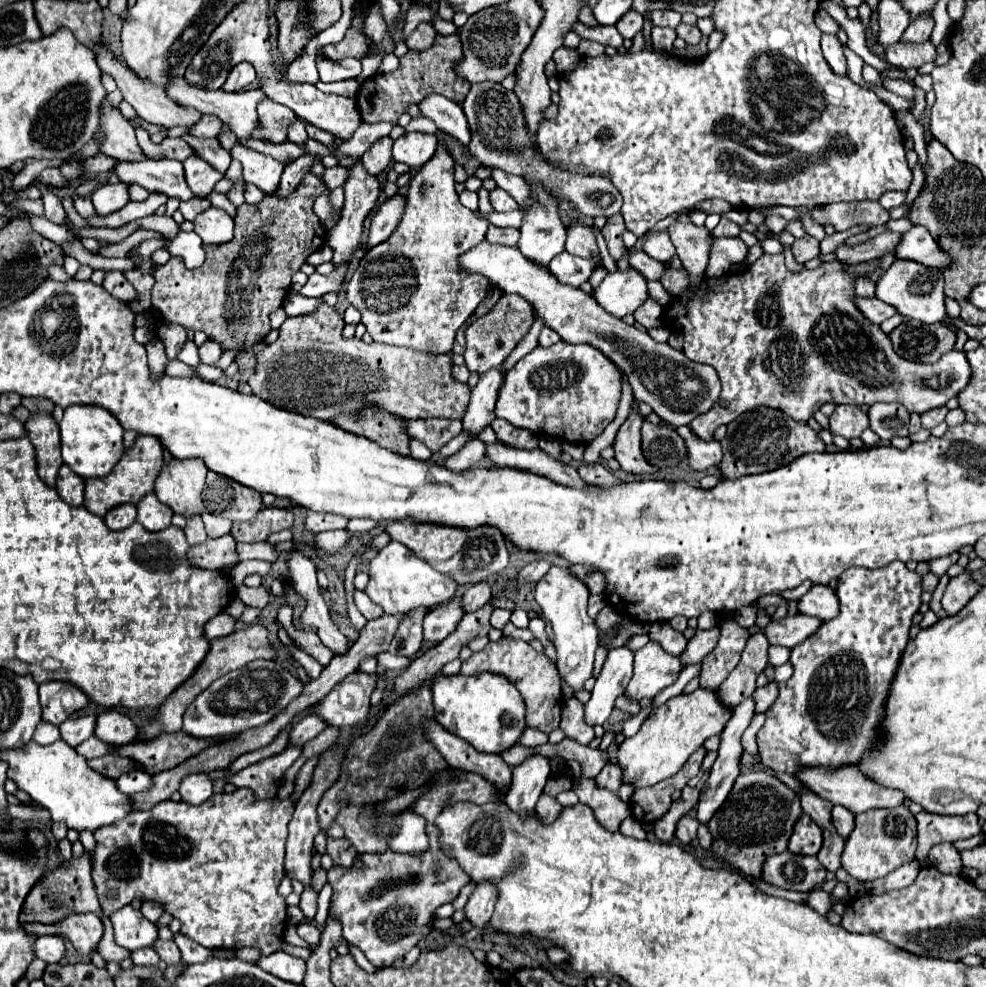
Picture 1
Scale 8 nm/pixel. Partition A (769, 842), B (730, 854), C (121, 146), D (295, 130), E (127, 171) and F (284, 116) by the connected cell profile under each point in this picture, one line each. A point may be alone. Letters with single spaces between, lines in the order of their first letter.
A B
C
D
E
F

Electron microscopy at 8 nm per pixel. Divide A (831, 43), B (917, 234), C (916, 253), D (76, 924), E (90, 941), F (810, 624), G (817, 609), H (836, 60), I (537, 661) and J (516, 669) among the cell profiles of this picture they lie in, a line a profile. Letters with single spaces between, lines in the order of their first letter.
A H
B C
D E
F
G
I J

